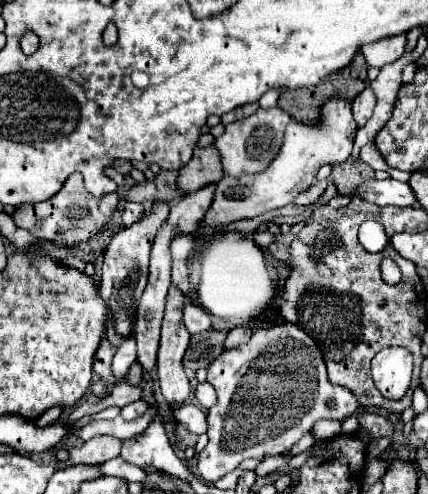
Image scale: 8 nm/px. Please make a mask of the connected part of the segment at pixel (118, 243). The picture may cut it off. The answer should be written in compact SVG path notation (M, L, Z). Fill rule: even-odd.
M154 202L152 208L134 224L124 226L114 238L110 240L106 252L104 252L104 266L102 266L102 278L100 278L100 296L108 306L108 334L106 338L110 344L120 346L124 338L132 334L132 322L136 318L136 306L140 302L140 296L148 284L148 260L150 250L156 238L158 228L168 218L168 204L166 202Z

